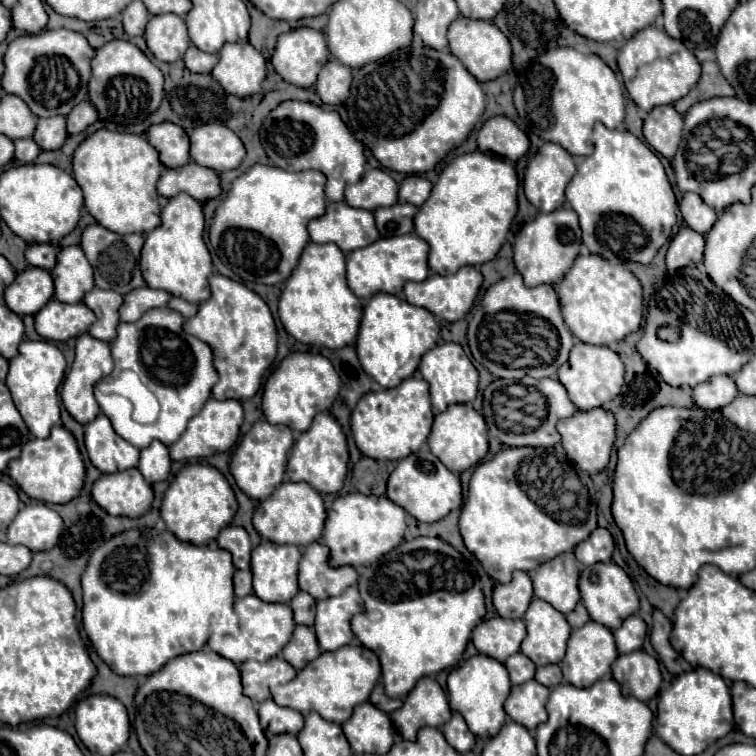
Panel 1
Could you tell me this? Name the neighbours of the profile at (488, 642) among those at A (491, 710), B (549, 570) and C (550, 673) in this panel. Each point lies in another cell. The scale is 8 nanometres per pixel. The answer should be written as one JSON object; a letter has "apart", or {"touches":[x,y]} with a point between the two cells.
{"A":{"touches":[491,658]},"B":"apart","C":"apart"}

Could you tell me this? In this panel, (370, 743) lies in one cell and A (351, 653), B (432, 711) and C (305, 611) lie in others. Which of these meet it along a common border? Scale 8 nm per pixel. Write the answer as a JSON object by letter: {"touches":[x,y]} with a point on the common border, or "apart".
{"A":{"touches":[352,711]},"B":{"touches":[392,725]},"C":"apart"}

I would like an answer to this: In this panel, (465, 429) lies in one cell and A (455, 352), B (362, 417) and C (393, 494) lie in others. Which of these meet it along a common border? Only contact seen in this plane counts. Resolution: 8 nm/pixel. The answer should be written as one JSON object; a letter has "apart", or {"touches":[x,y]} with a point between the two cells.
{"A":{"touches":[452,404]},"B":{"touches":[430,428]},"C":{"touches":[440,460]}}

